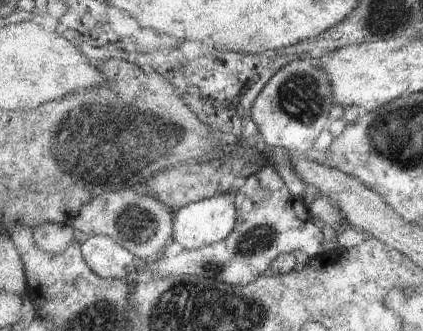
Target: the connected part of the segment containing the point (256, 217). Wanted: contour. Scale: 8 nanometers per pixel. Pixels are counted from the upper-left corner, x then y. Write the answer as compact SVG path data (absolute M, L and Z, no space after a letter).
M273 163L247 178L245 186L237 192L236 202L239 210L238 225L227 240L199 250L183 250L177 256L163 258L155 268L155 276L167 278L195 275L233 286L249 286L269 274L271 266L281 255L302 250L313 258L327 252L325 234L314 222L315 216L309 210L308 202L303 202L293 194Z

